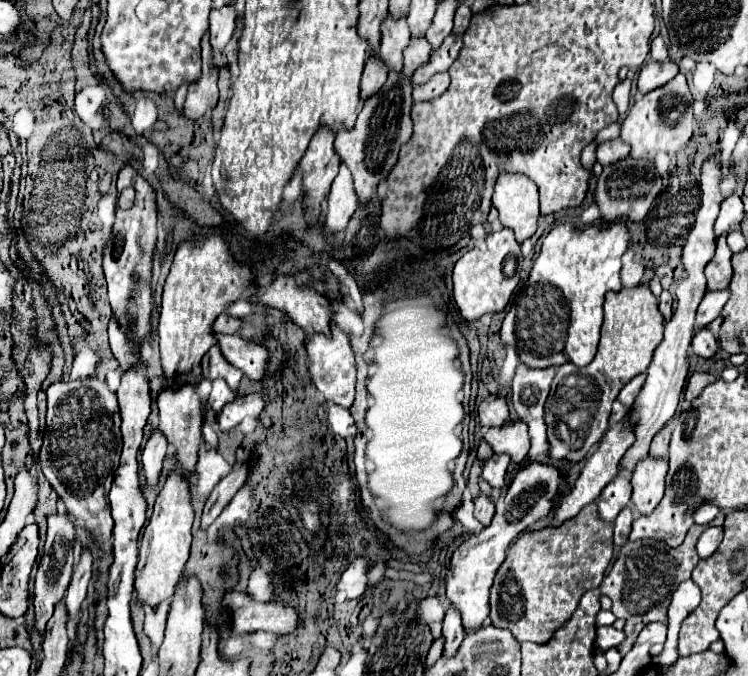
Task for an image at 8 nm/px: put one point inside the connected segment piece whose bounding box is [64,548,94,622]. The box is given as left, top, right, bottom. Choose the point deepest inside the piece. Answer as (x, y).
(76, 593)

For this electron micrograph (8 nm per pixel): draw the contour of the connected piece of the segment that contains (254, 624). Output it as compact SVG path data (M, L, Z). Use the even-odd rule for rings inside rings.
M230 592L224 596L224 604L234 612L234 632L274 632L274 634L290 634L298 628L298 612L284 602L256 602L246 592Z

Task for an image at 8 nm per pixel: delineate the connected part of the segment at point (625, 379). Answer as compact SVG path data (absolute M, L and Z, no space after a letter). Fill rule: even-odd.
M648 284L606 294L604 324L600 330L600 342L594 360L584 368L564 364L558 368L552 380L544 408L544 422L548 426L548 454L554 462L578 464L588 458L590 450L596 444L600 444L602 436L608 432L612 402L618 398L618 392L624 384L628 384L634 376L646 372L656 346L662 342L662 328L664 318L658 310L658 300L650 292ZM586 380L594 386L586 386Z

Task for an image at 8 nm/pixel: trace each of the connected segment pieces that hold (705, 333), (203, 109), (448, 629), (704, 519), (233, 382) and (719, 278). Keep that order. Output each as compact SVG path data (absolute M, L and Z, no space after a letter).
M702 330L694 336L692 340L692 350L700 356L700 358L714 358L718 352L718 344L716 344L716 336L710 330Z
M208 32L202 38L202 76L190 84L184 102L184 114L192 120L212 112L218 102L218 66L212 58L212 46L208 42Z
M450 606L446 610L446 616L444 616L444 628L442 628L442 634L446 636L446 646L444 646L444 656L448 654L456 654L458 646L462 644L466 632L464 632L464 626L462 626L462 618L460 618L460 610Z
M702 504L696 512L694 512L694 522L696 524L710 524L714 518L716 518L716 514L720 512L720 508L718 506L712 506L712 504Z
M212 346L206 356L202 358L202 376L208 380L216 380L216 378L224 378L228 382L228 386L238 388L242 372L238 368L234 368L224 356L220 346Z
M726 234L718 238L716 256L706 266L706 278L708 278L708 290L722 290L732 280L732 264L730 264L730 248L726 244Z

